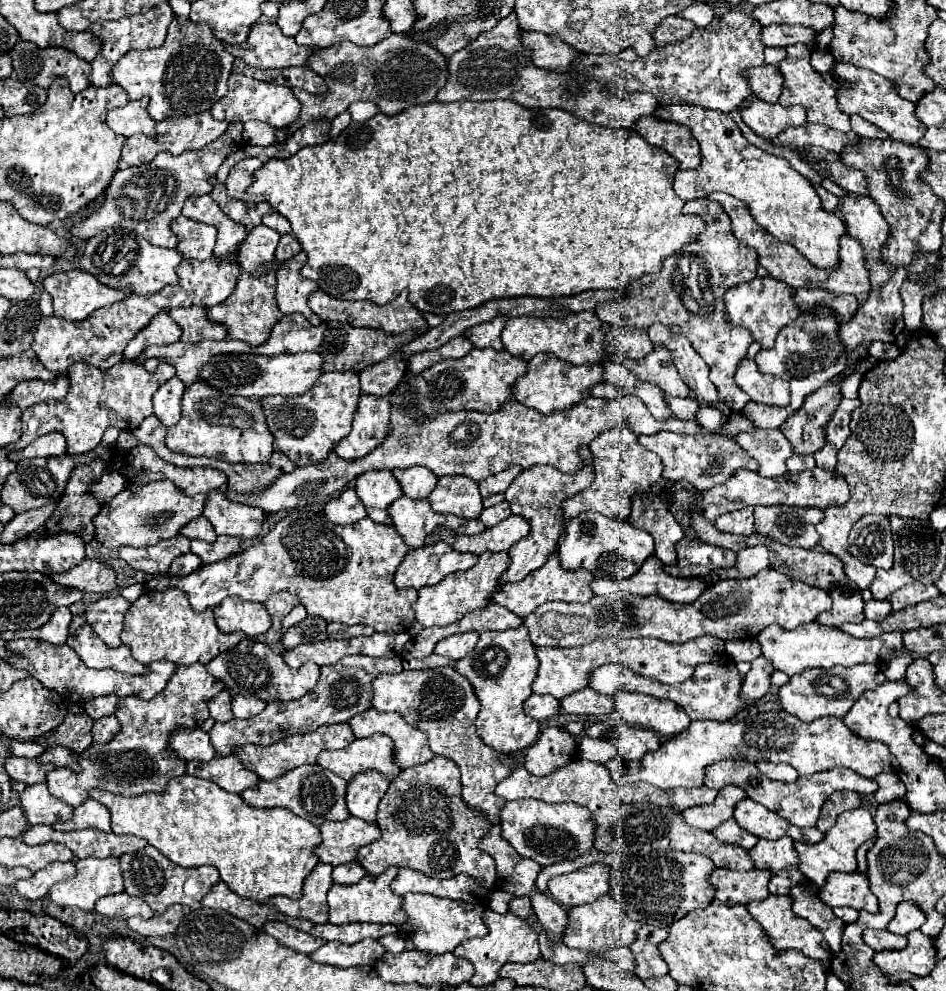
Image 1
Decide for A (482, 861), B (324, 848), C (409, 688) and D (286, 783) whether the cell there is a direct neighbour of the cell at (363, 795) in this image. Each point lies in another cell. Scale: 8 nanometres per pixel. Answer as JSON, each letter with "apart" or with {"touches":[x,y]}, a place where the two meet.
{"A":{"touches":[380,800]},"B":{"touches":[362,818]},"C":"apart","D":{"touches":[345,799]}}

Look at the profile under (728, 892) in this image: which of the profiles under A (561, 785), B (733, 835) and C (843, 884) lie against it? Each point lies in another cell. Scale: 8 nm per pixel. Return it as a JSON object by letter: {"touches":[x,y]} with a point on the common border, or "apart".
{"A":{"touches":[734,870]},"B":"apart","C":"apart"}

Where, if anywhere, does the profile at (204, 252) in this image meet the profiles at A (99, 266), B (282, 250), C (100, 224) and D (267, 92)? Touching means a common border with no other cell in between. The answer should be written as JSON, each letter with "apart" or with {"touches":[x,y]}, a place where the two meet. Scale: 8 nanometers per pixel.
{"A":{"touches":[179,253]},"B":"apart","C":{"touches":[173,231]},"D":"apart"}

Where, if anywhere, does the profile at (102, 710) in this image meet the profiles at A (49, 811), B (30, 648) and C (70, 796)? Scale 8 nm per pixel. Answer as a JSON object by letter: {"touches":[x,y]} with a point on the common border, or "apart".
{"A":"apart","B":{"touches":[102,695]},"C":{"touches":[116,705]}}

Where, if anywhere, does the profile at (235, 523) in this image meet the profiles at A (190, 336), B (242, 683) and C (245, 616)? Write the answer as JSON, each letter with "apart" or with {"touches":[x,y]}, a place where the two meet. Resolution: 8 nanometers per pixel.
{"A":"apart","B":"apart","C":"apart"}

